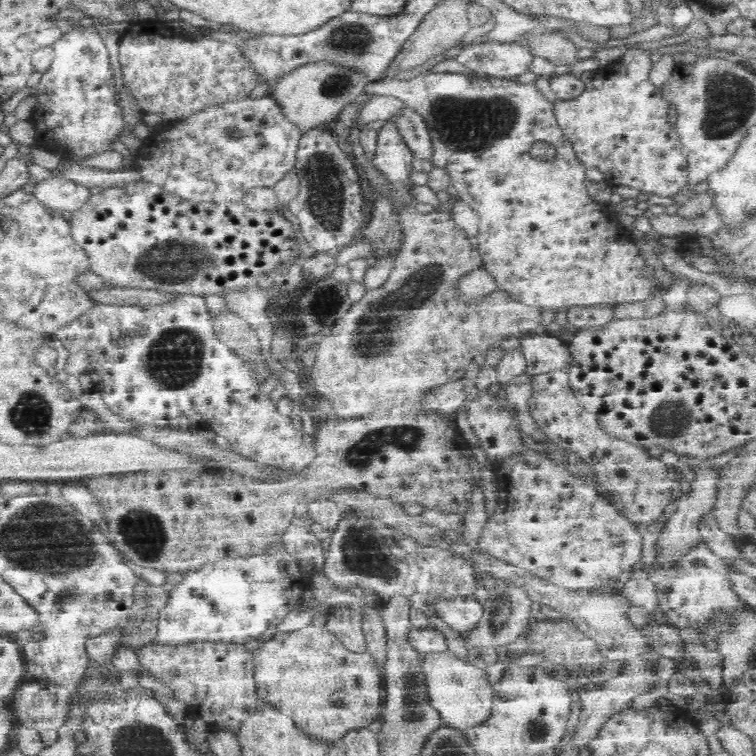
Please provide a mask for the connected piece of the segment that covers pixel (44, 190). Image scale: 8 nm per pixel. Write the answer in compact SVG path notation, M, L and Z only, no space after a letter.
M59 177L38 182L34 188L33 194L39 204L50 208L56 214L81 210L93 196L88 188Z

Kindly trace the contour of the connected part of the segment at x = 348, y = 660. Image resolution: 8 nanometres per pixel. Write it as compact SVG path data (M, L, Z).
M310 624L300 630L292 632L275 632L272 639L262 643L260 648L254 651L253 668L255 671L253 676L254 681L256 681L256 696L272 704L274 708L285 716L290 716L295 721L296 727L300 728L300 730L304 731L308 736L329 741L337 741L341 739L346 732L350 732L350 730L356 728L368 727L371 723L381 718L381 711L384 708L382 699L384 697L383 676L382 669L377 664L375 657L367 650L364 652L353 652L351 649L345 648L335 634L328 632L325 627L321 627L320 625Z

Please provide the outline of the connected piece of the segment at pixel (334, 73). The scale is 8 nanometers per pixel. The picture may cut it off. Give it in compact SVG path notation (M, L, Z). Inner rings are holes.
M310 63L284 76L268 94L276 101L284 118L303 135L316 128L338 129L348 115L346 108L351 101L364 94L368 83L364 75L351 68L340 68L330 63Z

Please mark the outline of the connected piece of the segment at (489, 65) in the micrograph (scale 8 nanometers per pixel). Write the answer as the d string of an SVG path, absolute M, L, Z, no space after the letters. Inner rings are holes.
M474 36L472 42L467 46L464 46L458 54L456 54L456 65L457 67L468 67L470 70L474 70L479 76L486 77L500 77L500 78L517 78L520 79L520 74L530 71L530 65L532 63L533 57L530 54L529 49L524 47L519 42L514 43L501 43L498 41L486 41L481 37L481 41L474 41Z

